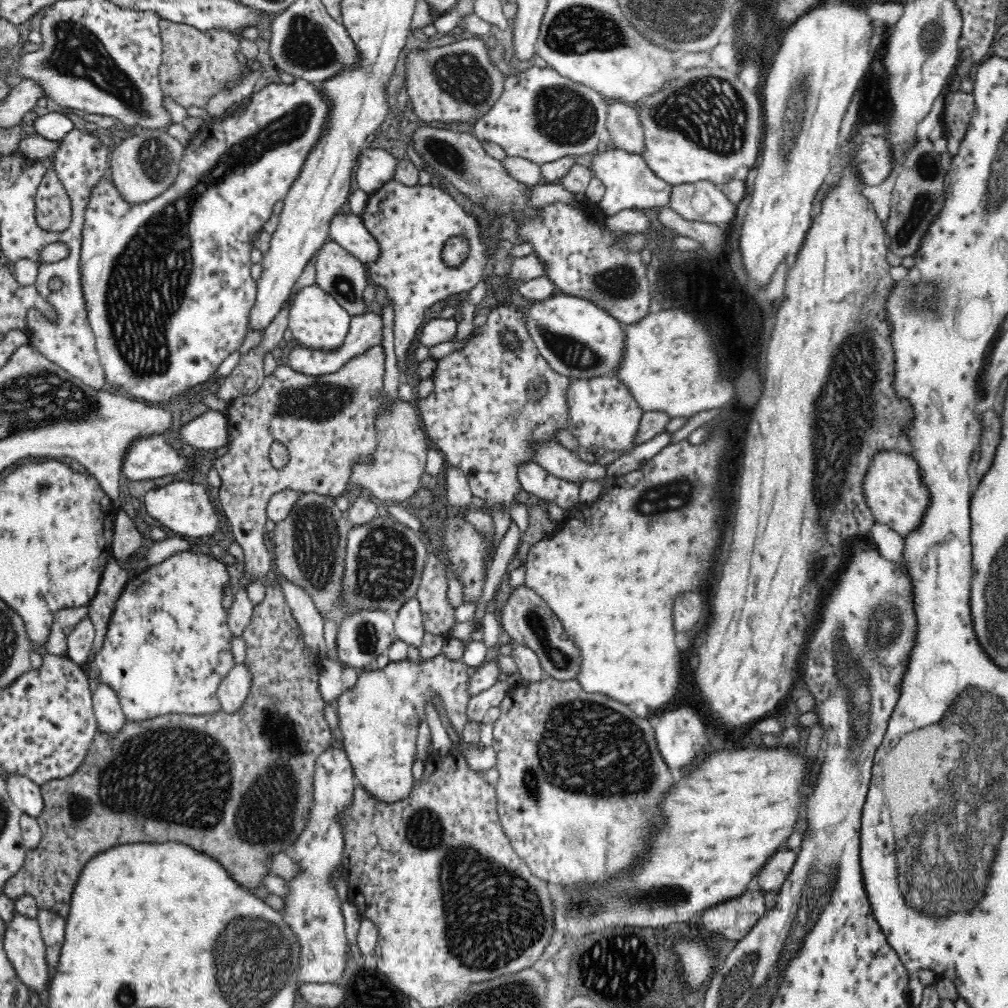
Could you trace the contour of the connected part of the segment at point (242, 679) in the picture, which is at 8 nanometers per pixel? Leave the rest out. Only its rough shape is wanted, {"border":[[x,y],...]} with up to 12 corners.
{"border":[[244,664],[219,686],[221,711],[238,712],[252,686]]}

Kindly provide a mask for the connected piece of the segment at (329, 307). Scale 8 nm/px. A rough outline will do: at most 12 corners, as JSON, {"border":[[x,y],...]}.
{"border":[[314,283],[295,295],[288,327],[300,346],[342,346],[352,318]]}

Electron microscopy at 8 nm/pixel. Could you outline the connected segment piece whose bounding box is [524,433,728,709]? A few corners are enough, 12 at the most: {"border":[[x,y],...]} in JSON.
{"border":[[724,434],[670,443],[531,546],[577,682],[668,704],[672,600],[722,538]]}

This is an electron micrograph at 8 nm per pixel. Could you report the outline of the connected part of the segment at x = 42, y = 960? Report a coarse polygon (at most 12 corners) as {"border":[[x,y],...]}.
{"border":[[16,913],[3,947],[24,986],[50,986],[35,918]]}

